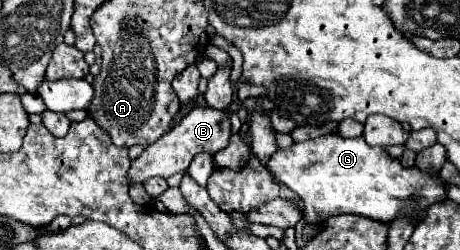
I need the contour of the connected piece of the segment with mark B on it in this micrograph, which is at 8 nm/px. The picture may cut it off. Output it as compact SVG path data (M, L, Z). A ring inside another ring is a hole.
M194 107L194 111L190 111L178 125L174 125L164 137L160 137L156 143L148 145L144 149L144 153L132 161L132 167L128 171L128 179L136 181L136 183L144 183L150 177L170 177L174 173L186 171L190 161L198 155L198 153L210 153L216 155L220 149L224 149L230 141L232 135L232 125L230 119L226 117L226 111L218 111L218 109L204 109L204 107Z

